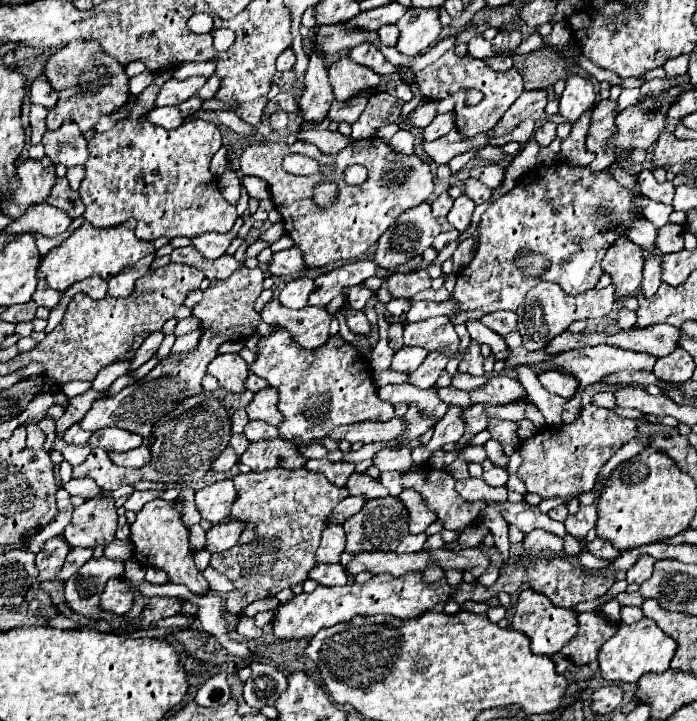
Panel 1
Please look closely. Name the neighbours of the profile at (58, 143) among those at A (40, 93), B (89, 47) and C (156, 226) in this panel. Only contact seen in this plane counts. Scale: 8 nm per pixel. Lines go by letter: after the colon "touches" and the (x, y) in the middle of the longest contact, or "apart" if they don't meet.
A: apart
B: touches (68, 120)
C: touches (87, 153)

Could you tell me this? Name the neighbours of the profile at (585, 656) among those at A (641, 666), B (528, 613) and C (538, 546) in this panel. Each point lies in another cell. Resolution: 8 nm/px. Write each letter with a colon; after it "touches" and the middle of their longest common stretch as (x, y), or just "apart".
A: touches (606, 641)
B: touches (573, 635)
C: apart

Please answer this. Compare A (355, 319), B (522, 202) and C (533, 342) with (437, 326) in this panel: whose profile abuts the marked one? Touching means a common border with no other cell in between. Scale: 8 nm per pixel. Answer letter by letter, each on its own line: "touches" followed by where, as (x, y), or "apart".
A: apart
B: touches (433, 317)
C: apart

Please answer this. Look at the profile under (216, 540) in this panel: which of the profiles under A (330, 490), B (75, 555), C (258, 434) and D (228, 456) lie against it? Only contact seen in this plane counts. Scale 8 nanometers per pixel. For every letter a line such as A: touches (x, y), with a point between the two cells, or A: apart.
A: touches (239, 537)
B: apart
C: apart
D: apart

